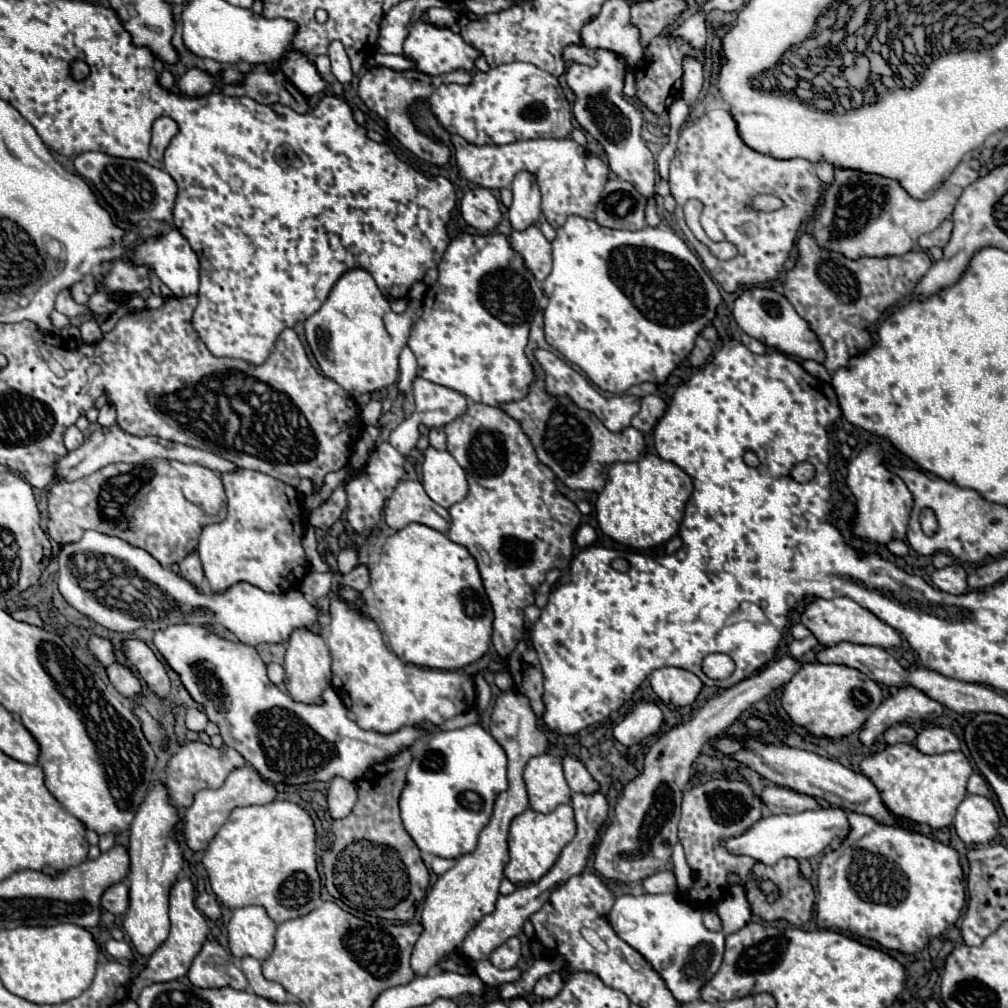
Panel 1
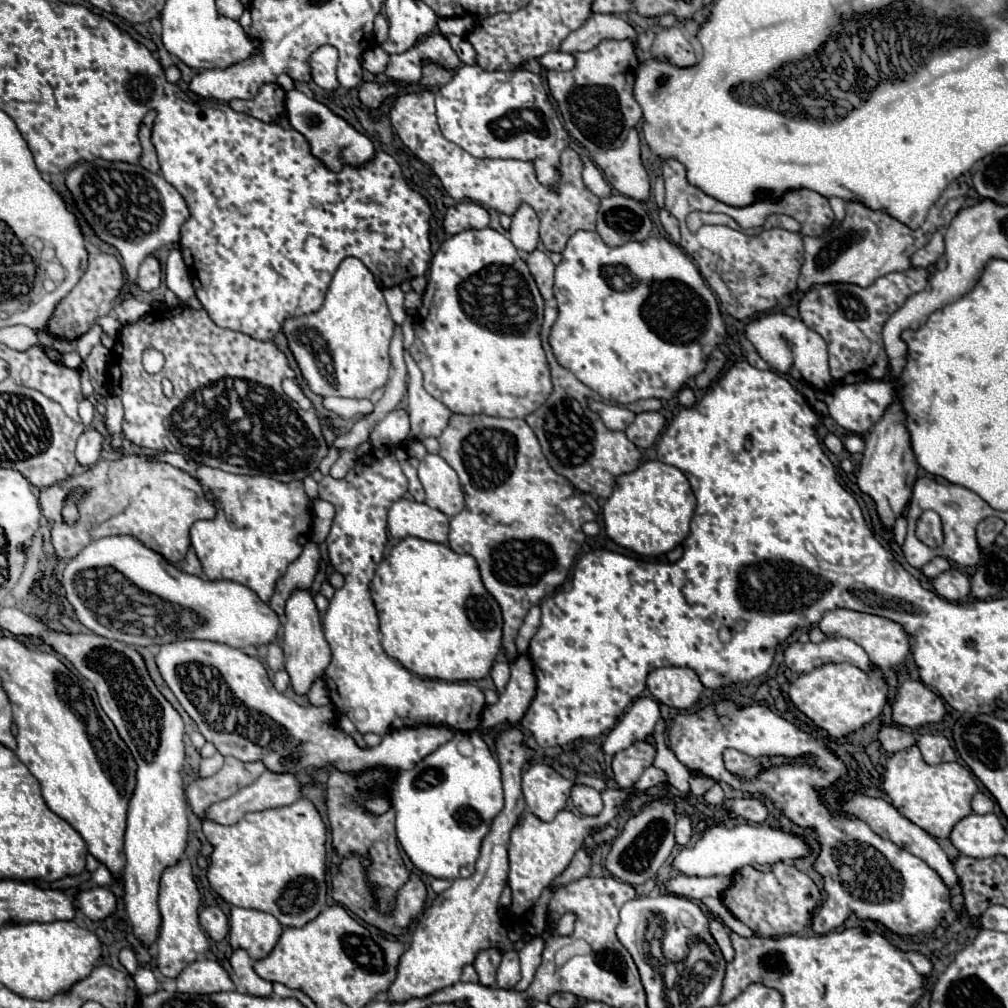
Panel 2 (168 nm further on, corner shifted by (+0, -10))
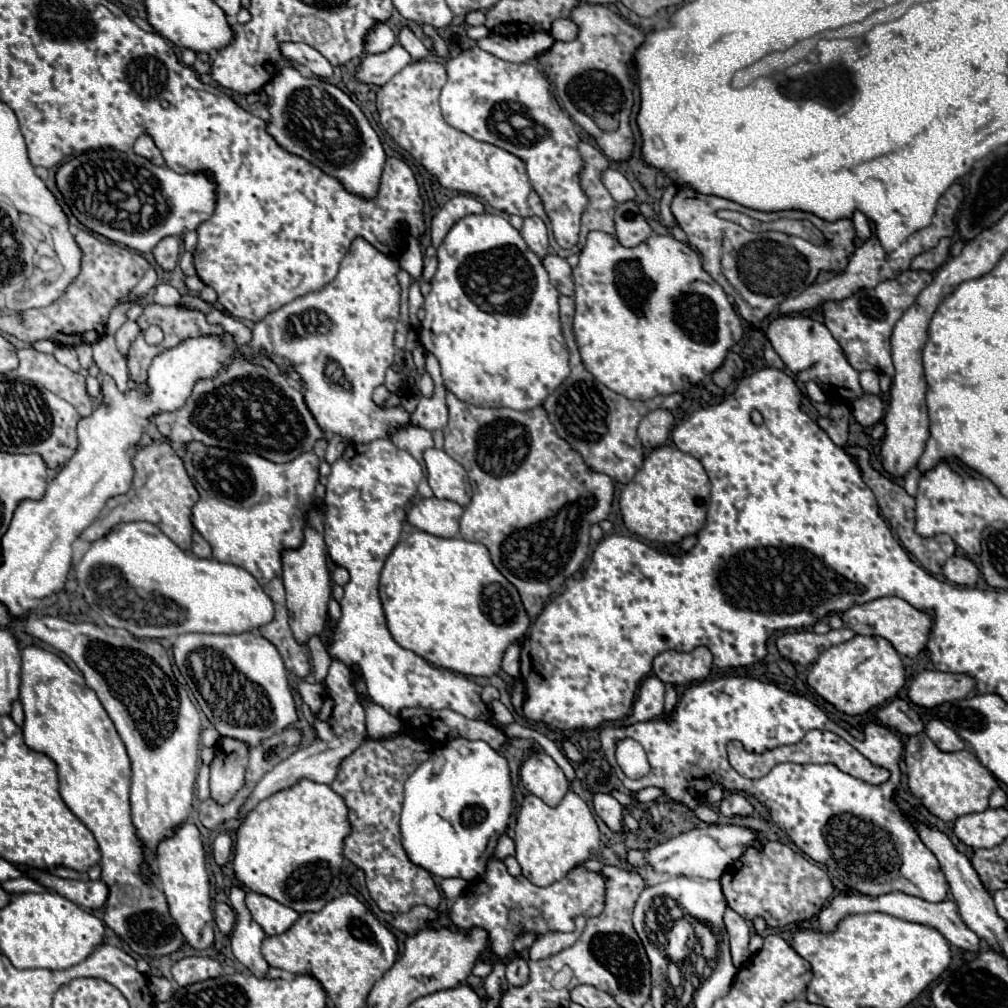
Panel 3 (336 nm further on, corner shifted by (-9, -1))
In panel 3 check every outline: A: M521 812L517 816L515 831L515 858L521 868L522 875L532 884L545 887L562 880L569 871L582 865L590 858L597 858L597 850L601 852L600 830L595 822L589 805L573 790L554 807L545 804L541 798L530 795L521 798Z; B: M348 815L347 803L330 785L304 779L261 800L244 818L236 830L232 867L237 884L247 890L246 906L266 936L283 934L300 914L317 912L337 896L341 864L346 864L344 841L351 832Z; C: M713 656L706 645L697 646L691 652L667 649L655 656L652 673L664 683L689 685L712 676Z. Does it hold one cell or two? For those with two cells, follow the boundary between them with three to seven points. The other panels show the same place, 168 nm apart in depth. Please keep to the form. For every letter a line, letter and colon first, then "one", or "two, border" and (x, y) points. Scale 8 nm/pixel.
A: one
B: two, border (247, 890), (251, 889), (268, 895), (292, 907), (299, 914)
C: one

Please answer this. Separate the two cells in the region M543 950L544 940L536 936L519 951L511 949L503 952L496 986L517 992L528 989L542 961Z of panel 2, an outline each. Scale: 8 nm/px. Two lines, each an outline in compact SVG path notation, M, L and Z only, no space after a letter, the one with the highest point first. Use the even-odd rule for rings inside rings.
M541 936L532 937L532 940L519 950L521 978L520 982L511 988L511 991L519 992L528 989L542 961L543 950L544 940Z
M511 949L511 951L503 952L500 966L497 970L497 987L501 989L511 989L520 982L521 967L519 959L519 951Z

